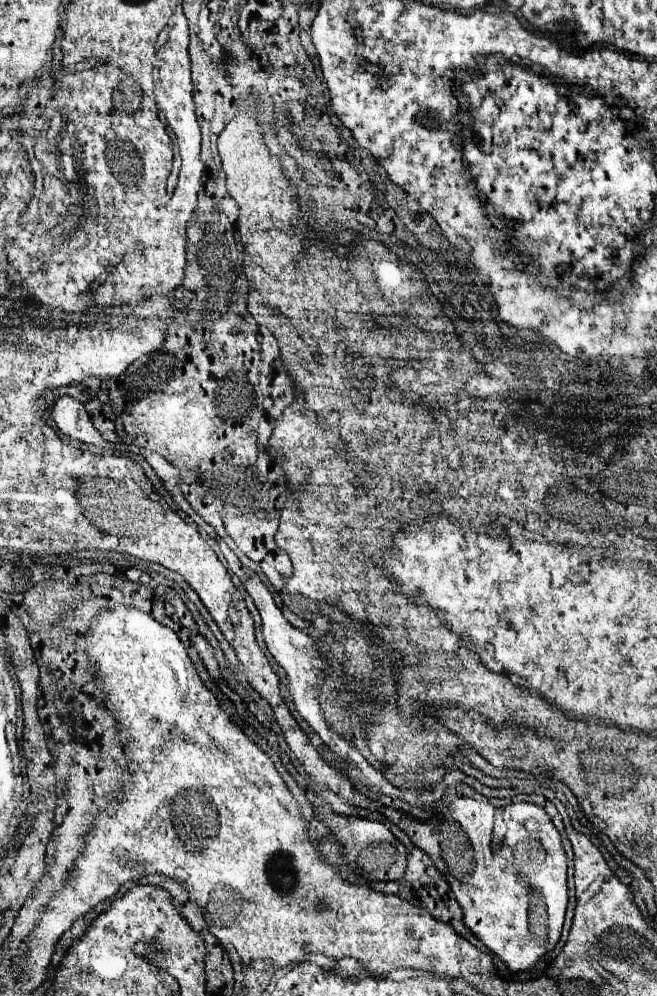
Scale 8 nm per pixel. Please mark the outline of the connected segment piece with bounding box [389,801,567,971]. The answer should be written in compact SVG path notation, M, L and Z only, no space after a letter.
M525 801L509 805L509 861L493 861L493 847L491 847L491 853L487 853L487 855L475 855L475 849L469 843L469 837L465 837L461 821L449 821L449 819L443 821L441 819L439 829L435 831L433 819L419 821L415 817L409 817L403 813L393 815L389 819L393 823L401 825L401 829L411 837L411 841L417 847L421 847L425 853L429 853L435 867L443 873L443 877L451 885L451 889L463 909L465 925L511 971L527 971L527 969L535 967L535 963L557 945L557 941L561 937L565 909L567 909L567 857L563 851L561 837L543 807L525 803Z

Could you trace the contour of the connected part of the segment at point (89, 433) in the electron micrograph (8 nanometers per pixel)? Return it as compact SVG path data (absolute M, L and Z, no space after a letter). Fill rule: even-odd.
M59 397L51 407L51 417L63 435L79 439L83 443L103 445L103 437L93 427L85 407L73 397Z

